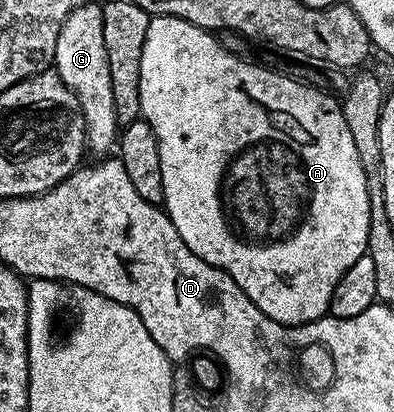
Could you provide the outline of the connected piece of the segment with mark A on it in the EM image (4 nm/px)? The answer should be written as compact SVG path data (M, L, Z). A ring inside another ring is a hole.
M154 16L147 27L147 39L143 43L143 63L139 63L139 103L141 117L155 131L155 139L159 143L159 163L163 171L163 208L173 220L183 243L199 255L207 263L219 267L271 319L284 325L305 325L308 321L318 321L326 316L331 303L331 295L335 291L335 283L343 279L347 267L355 263L355 259L366 256L365 244L367 231L371 223L371 203L367 195L367 175L363 171L363 163L359 163L359 151L355 151L355 139L351 139L351 130L347 128L347 119L343 119L343 111L338 98L328 97L293 77L284 77L273 69L264 69L261 65L252 65L249 61L241 61L238 54L229 53L221 46L220 40L210 30L200 29L178 17ZM225 181L225 193L234 197L237 202L229 201L225 205L225 213L221 210L221 184Z

